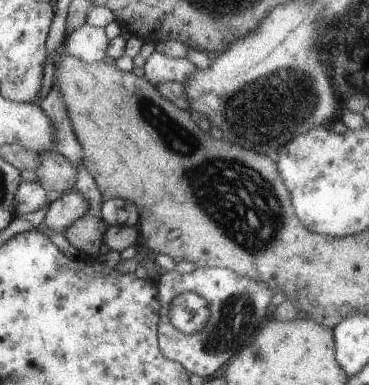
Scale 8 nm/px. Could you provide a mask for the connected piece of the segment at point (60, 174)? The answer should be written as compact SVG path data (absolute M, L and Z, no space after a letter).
M57 151L43 152L39 160L39 168L35 170L38 183L45 188L47 192L68 193L76 190L77 170L75 166L61 156Z

